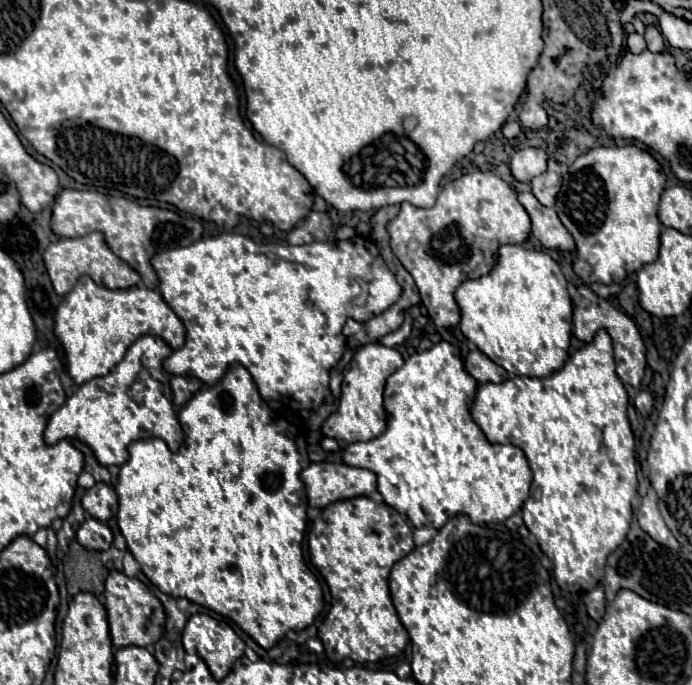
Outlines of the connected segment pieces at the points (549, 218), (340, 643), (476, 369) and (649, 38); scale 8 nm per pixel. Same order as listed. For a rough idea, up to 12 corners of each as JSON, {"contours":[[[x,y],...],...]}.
{"contours":[[[532,193],[518,201],[532,219],[532,237],[548,249],[576,251],[554,209]],[[370,497],[322,509],[310,561],[332,593],[332,663],[402,653],[388,575],[408,521]],[[482,351],[466,357],[466,371],[478,383],[502,383],[506,369]],[[646,27],[644,39],[652,53],[666,51],[658,27]]]}

